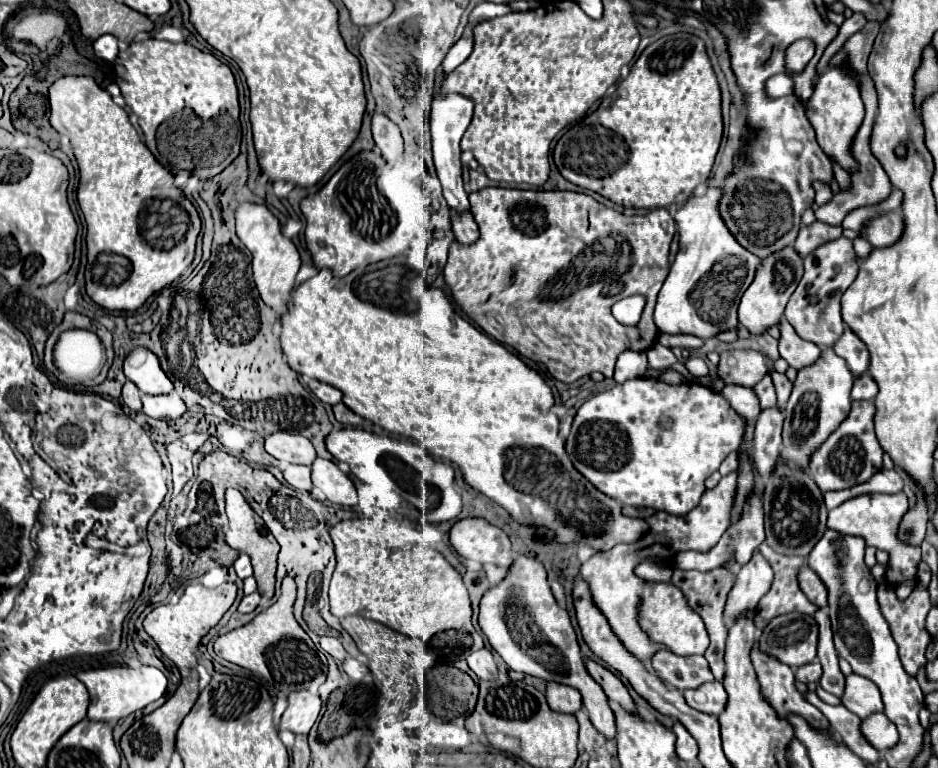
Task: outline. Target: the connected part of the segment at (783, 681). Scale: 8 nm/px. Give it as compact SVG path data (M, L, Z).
M753 644L751 648L751 662L755 666L759 684L763 688L763 696L777 710L779 716L787 718L789 712L795 712L811 720L815 728L825 730L829 726L829 720L797 692L795 672L787 664L779 664L775 656L759 652L757 644Z

